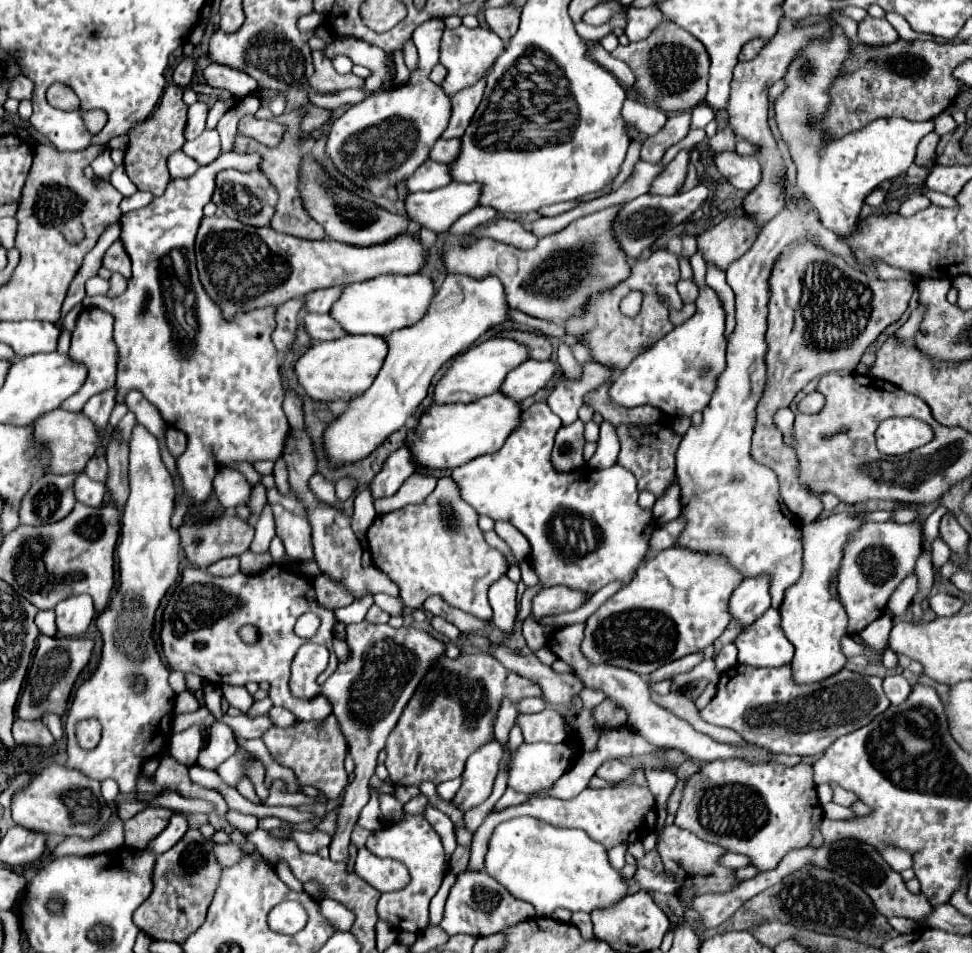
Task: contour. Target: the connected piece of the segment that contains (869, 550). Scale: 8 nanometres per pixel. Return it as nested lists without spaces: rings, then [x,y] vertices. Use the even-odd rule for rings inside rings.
[[[913,520],[909,524],[867,522],[867,524],[861,524],[857,532],[849,534],[849,540],[845,542],[841,568],[839,568],[839,598],[849,616],[849,626],[847,626],[849,636],[859,634],[863,628],[867,628],[873,620],[877,620],[885,612],[885,604],[891,592],[909,572],[913,572],[919,554],[921,554],[921,520]]]

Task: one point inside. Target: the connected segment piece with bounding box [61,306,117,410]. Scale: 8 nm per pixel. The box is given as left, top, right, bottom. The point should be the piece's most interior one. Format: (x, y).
(92, 344)

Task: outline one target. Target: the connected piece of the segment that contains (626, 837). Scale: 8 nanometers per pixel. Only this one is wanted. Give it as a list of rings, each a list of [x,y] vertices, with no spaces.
[[[617,784],[617,786],[609,786],[609,788],[599,788],[599,790],[591,790],[585,788],[579,796],[571,798],[571,800],[559,800],[559,798],[531,798],[529,802],[521,804],[521,806],[511,806],[505,808],[503,812],[497,814],[489,814],[485,818],[485,822],[481,824],[481,828],[475,832],[473,836],[473,844],[471,844],[471,858],[469,858],[469,866],[467,870],[477,872],[483,868],[483,856],[487,850],[487,840],[493,832],[493,828],[509,818],[519,818],[519,816],[533,816],[539,820],[545,820],[547,824],[553,824],[555,828],[581,828],[585,830],[593,840],[601,842],[601,846],[605,850],[611,850],[617,844],[633,844],[643,840],[649,832],[653,832],[657,828],[657,808],[655,808],[655,800],[649,788],[645,786],[635,786],[635,784]]]

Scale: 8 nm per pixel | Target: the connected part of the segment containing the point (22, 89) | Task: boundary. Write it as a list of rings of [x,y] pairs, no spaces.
[[[23,74],[15,76],[13,84],[9,86],[9,98],[15,98],[15,100],[25,100],[31,96],[31,92],[33,92],[33,82]]]

